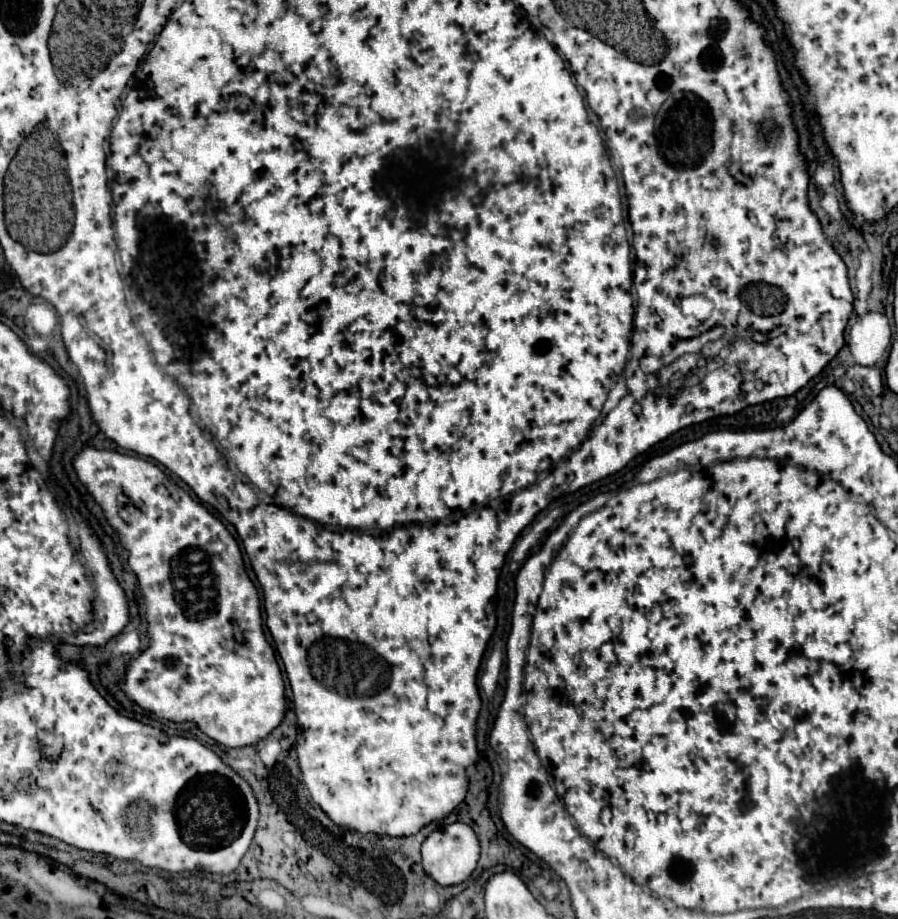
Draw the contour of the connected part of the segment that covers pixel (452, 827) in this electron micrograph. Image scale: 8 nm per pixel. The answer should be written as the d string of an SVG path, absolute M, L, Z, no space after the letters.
M452 822L452 824L446 824L446 826L430 832L430 836L422 844L424 870L442 886L452 886L452 884L464 882L474 872L478 854L480 854L478 838L476 838L474 830L464 822Z

